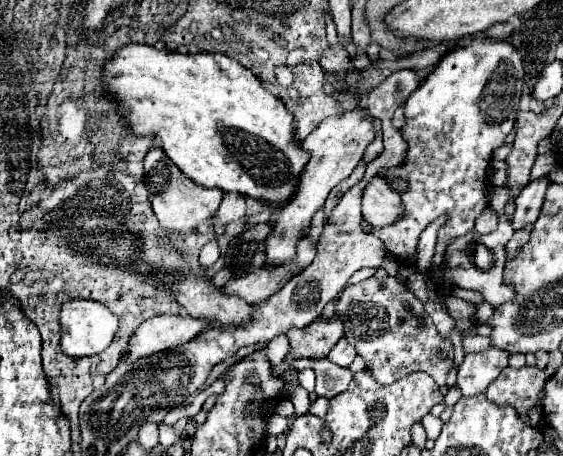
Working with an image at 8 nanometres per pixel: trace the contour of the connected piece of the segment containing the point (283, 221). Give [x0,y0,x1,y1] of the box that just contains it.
[266,108,374,266]

